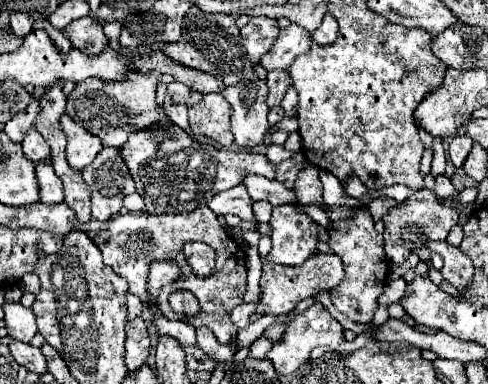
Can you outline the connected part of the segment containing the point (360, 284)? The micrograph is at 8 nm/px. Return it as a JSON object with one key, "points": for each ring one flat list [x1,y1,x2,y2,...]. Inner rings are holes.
{"points":[[320,205,332,227,328,229,330,239,328,245,330,249,340,255,344,263,344,279,340,281,338,287,330,291,330,299,334,307,344,313,350,321,368,325,378,309,378,297,384,293,384,285,388,283,388,273,390,273,390,263,386,261,384,253,384,241,382,235,374,229,374,221,368,211,362,207,340,207,340,205]]}

